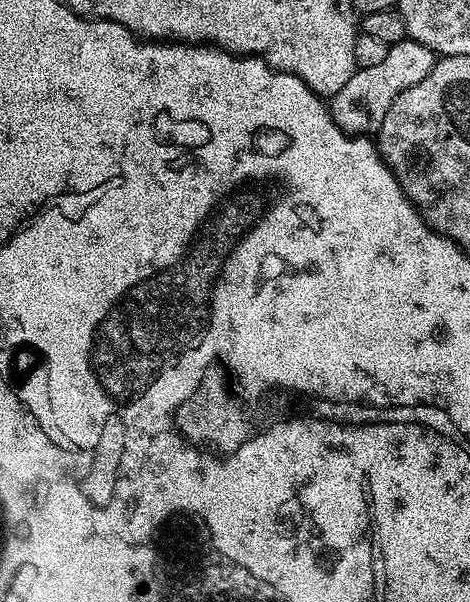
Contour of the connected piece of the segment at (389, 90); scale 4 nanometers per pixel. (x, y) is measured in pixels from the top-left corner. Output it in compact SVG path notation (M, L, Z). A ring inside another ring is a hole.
M408 38L398 44L389 46L387 58L376 66L358 68L351 78L347 78L347 86L339 90L328 101L327 107L333 121L344 132L359 136L369 136L381 129L383 118L387 118L387 110L391 110L391 102L403 90L415 86L415 82L423 82L427 74L436 66L438 57L427 46Z

